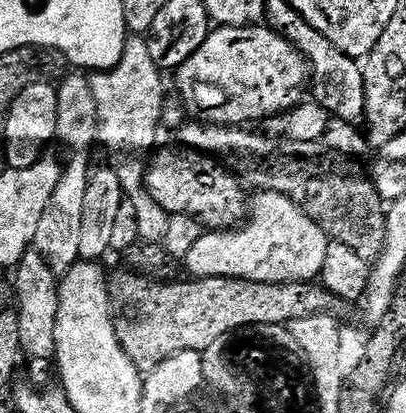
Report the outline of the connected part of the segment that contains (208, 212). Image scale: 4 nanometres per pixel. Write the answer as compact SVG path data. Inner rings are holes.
M173 147L156 150L152 154L154 157L150 161L148 169L144 170L144 185L147 188L147 194L153 201L160 204L169 215L189 214L209 231L226 231L241 225L246 220L249 201L247 195L243 193L244 186L240 180L232 172L227 173L223 169L225 167L210 156Z

